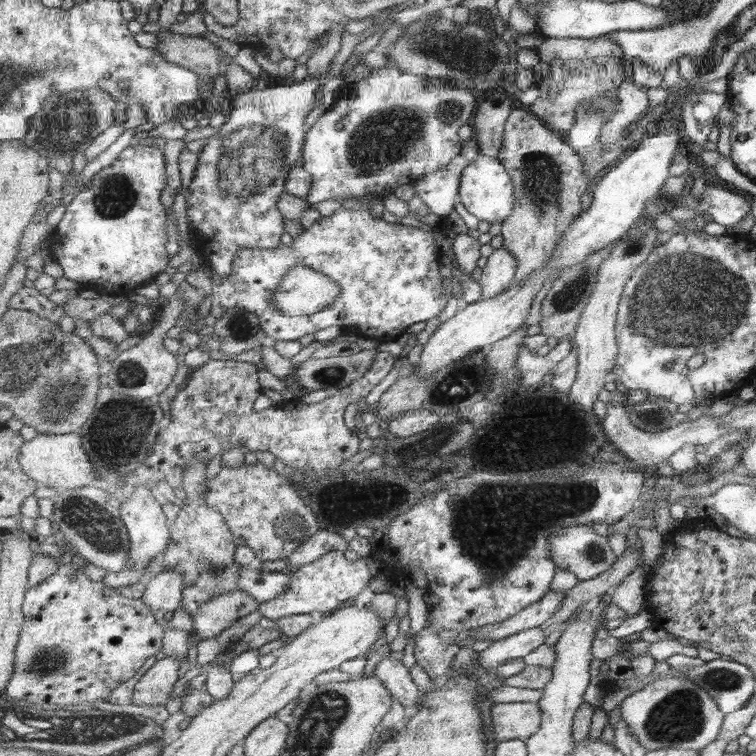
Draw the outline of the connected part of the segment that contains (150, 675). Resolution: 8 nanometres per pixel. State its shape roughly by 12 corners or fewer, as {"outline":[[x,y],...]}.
{"outline":[[179,657],[157,661],[132,703],[162,708],[181,674]]}

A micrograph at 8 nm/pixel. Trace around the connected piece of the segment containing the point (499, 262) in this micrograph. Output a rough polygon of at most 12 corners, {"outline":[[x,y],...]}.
{"outline":[[494,249],[482,268],[481,298],[513,286],[519,261]]}

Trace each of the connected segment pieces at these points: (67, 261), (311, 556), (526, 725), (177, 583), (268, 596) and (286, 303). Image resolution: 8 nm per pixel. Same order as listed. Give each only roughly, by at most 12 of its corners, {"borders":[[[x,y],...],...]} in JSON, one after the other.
{"borders":[[[129,146],[50,234],[65,277],[131,294],[167,270],[160,147]],[[319,528],[287,558],[298,569],[350,549],[339,532]],[[539,703],[491,707],[499,742],[524,740],[539,732]],[[163,571],[146,583],[143,601],[170,615],[183,600],[183,576]],[[259,567],[239,571],[239,590],[264,603],[289,589],[293,576]],[[307,263],[291,267],[275,304],[311,316],[339,298],[341,285]]]}

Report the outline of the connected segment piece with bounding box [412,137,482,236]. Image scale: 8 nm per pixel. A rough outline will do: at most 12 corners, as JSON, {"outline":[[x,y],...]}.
{"outline":[[475,137],[447,167],[413,183],[430,212],[441,218],[450,236],[447,216],[462,198],[459,187],[467,165],[482,150]]}

